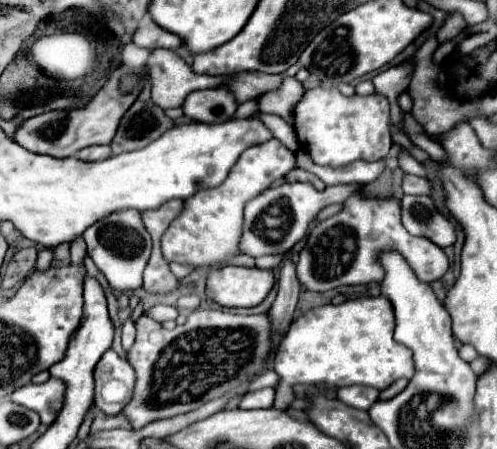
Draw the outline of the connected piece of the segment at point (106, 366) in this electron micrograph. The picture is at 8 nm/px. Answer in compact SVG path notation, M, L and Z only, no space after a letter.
M112 349L102 355L94 371L96 407L106 415L120 415L134 391L134 369Z

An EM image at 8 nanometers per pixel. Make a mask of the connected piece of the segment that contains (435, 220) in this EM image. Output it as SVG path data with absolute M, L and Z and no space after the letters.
M428 195L402 197L402 223L408 233L426 237L442 249L456 243L454 223L436 209L432 197Z

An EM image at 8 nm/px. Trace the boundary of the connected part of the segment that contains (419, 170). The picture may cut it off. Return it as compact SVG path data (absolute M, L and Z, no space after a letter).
M400 153L400 167L410 175L426 177L426 169L414 157L408 157L408 153Z

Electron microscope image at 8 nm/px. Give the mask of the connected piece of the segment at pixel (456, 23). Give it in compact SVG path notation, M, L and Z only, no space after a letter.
M460 11L448 13L446 19L444 19L444 23L442 23L442 27L440 27L438 33L436 33L438 43L446 43L446 41L454 39L454 37L456 37L458 33L462 33L464 29L466 29L466 21L464 21L462 13L460 13Z

